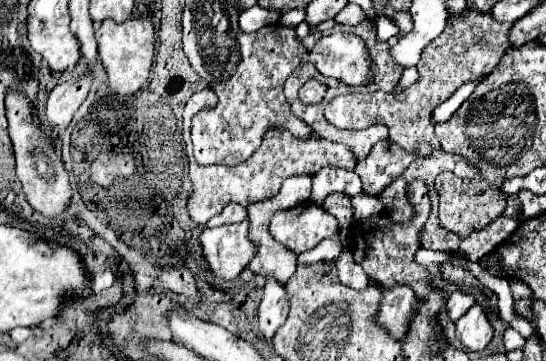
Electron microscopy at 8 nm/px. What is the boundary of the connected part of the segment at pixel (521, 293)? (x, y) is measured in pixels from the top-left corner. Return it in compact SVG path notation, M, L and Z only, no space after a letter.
M514 279L514 281L510 281L510 287L512 287L512 295L514 295L514 299L516 301L520 301L520 299L530 299L530 287L526 287L526 285L522 285L522 281L518 281L518 279Z

